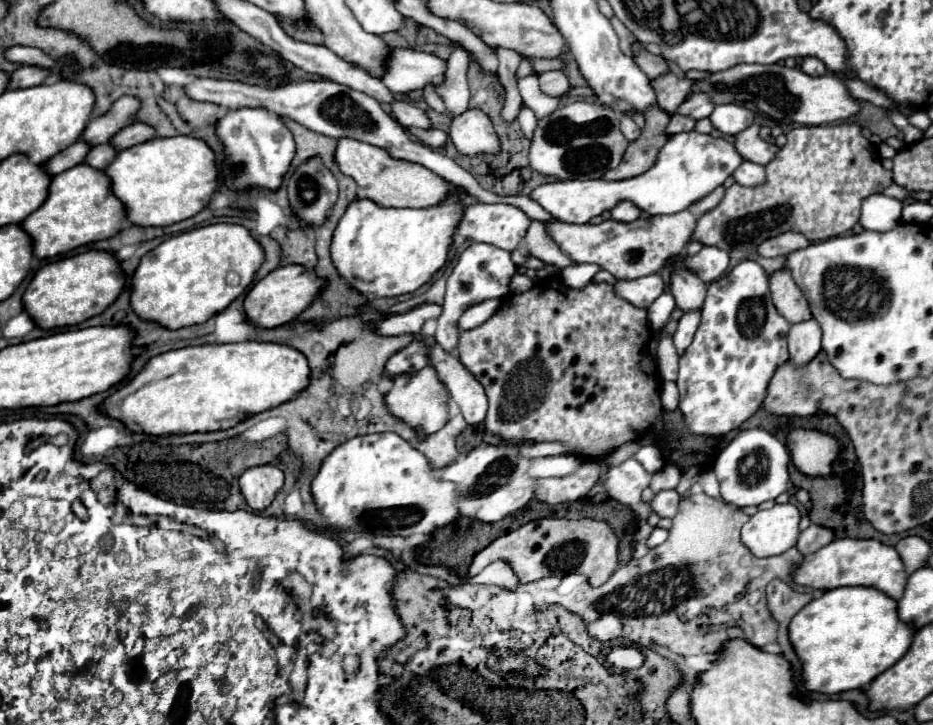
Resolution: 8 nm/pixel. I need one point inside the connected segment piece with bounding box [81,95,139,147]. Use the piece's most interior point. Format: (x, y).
(99, 130)

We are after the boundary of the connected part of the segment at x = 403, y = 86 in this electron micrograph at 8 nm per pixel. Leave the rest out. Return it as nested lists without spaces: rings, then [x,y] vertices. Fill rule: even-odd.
[[[391,49],[385,61],[385,75],[381,77],[383,85],[391,93],[407,93],[413,89],[423,89],[427,83],[439,85],[445,73],[445,61],[423,53],[417,49]]]

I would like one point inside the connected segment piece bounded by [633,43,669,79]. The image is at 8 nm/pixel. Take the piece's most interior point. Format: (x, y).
(653, 66)

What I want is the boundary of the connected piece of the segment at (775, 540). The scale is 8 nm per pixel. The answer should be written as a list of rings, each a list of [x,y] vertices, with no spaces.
[[[793,503],[757,511],[741,529],[741,543],[755,557],[773,557],[791,549],[799,537],[799,509]]]

